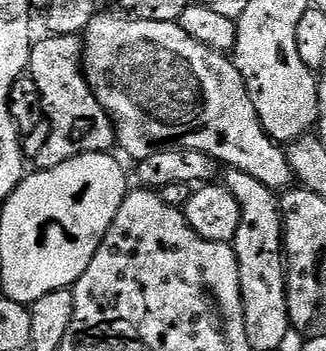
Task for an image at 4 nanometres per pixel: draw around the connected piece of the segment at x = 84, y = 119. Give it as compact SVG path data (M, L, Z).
M44 35L41 41L39 38L32 46L26 73L38 83L38 95L42 95L48 126L46 143L34 159L36 169L58 167L58 163L66 163L66 159L74 159L83 153L107 153L116 145L116 128L84 77L79 36Z

